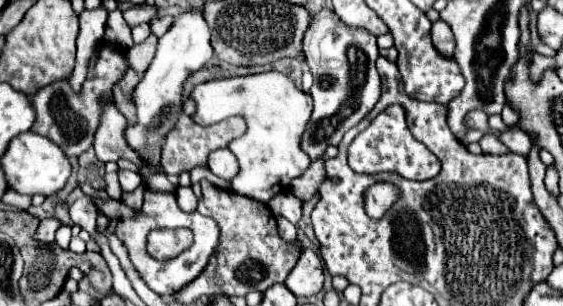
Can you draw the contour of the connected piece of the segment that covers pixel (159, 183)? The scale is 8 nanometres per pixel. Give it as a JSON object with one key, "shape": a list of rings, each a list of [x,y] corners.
{"shape":[[[154,173],[146,179],[146,183],[158,191],[174,191],[174,185],[168,181],[168,177],[164,173]]]}

